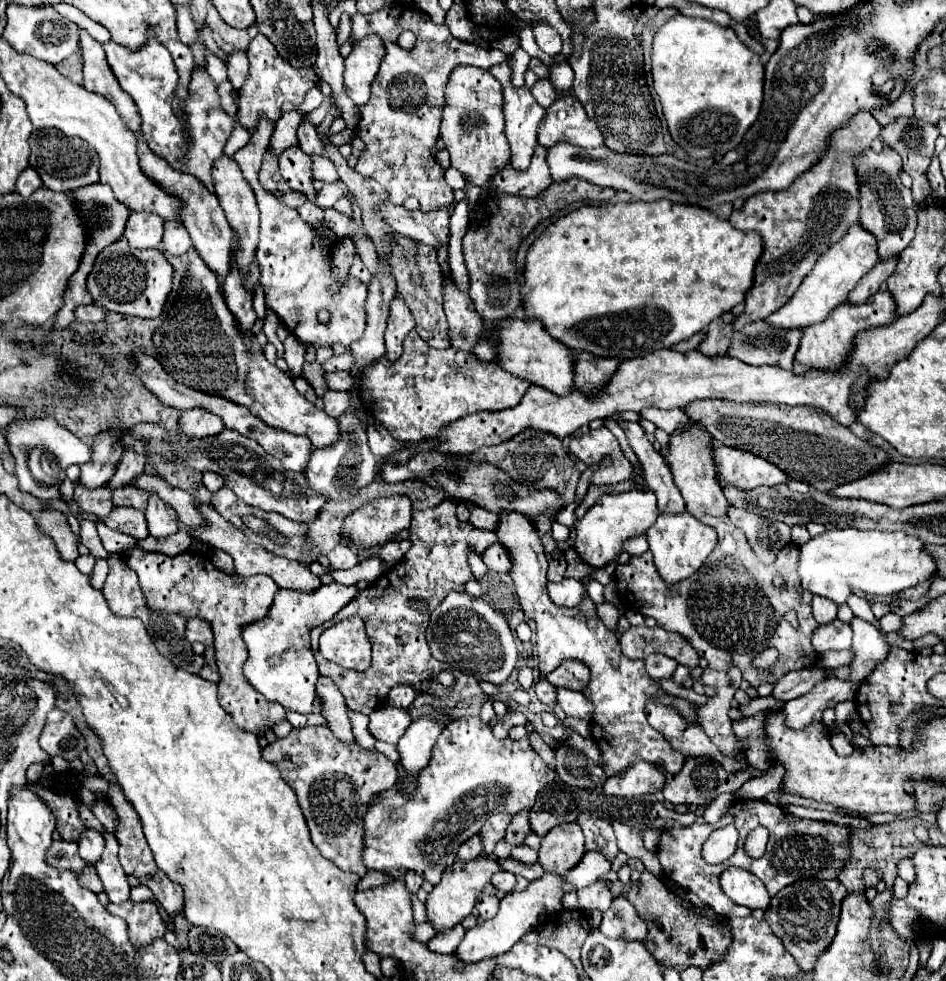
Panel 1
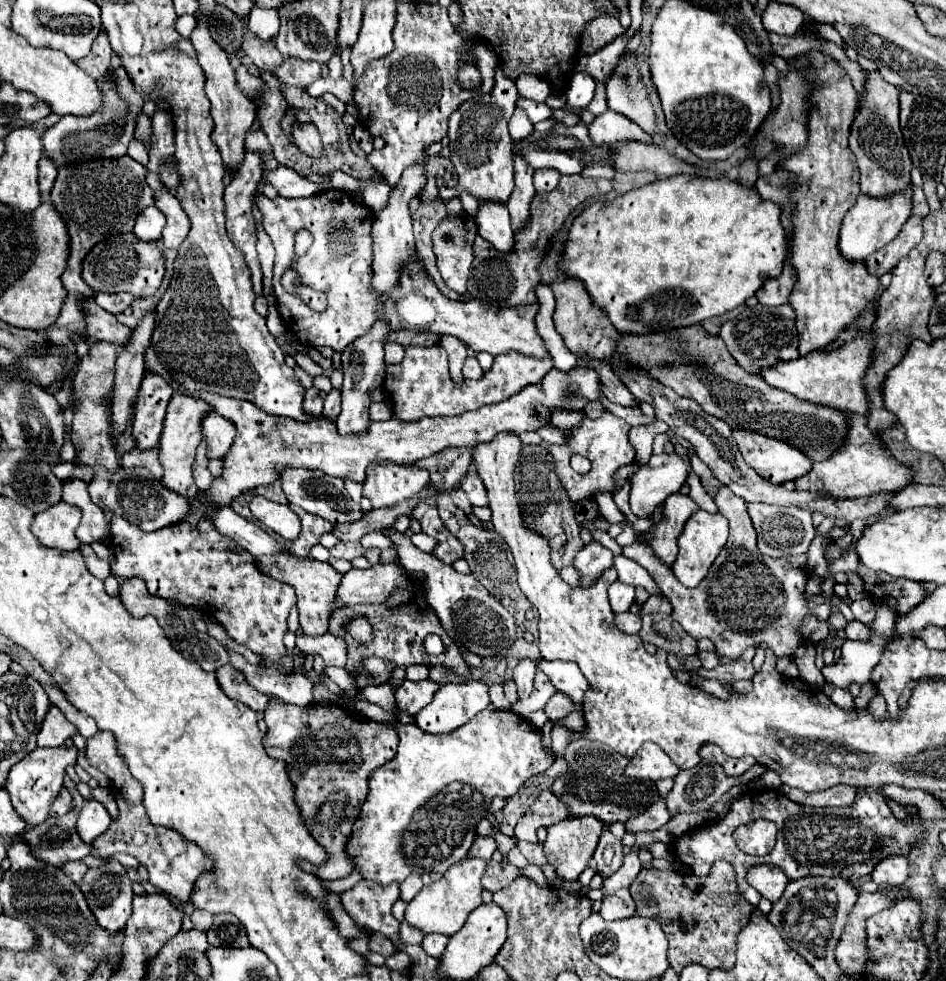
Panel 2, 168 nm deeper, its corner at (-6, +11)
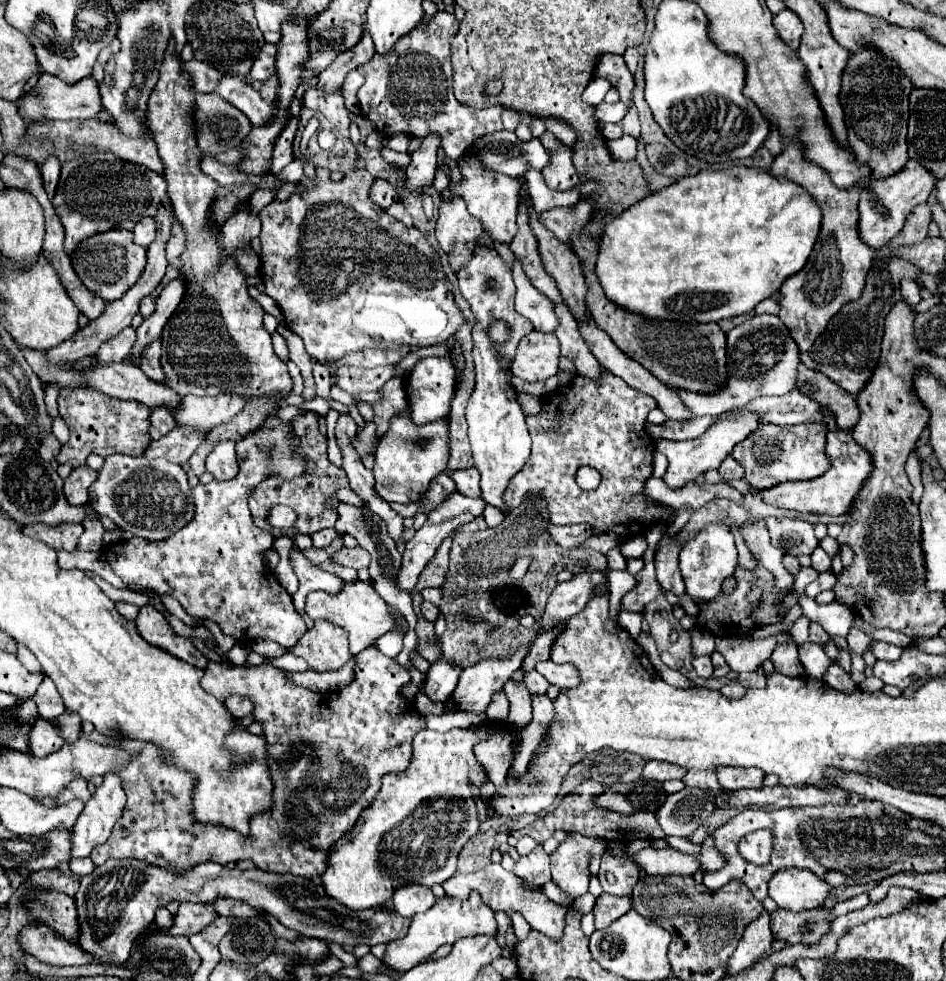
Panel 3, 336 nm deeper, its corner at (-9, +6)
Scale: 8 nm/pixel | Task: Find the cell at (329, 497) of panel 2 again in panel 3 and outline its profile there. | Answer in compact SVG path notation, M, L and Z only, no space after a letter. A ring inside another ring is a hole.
M334 502L332 504L336 510L338 510L338 522L334 524L334 528L338 532L348 532L350 536L354 536L358 540L358 544L370 552L372 556L372 562L370 562L370 576L374 580L374 590L386 600L388 606L394 606L410 624L410 630L416 626L416 614L412 610L412 598L410 594L406 594L406 590L398 590L398 570L402 566L402 554L396 550L396 542L388 536L388 530L386 530L386 522L382 522L382 518L378 518L374 512L364 510L362 508L356 508L356 506L350 506L350 504L340 504L340 502Z

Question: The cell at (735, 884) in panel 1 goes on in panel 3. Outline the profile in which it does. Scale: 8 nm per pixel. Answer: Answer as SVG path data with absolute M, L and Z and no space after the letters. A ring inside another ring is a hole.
M786 868L778 870L768 882L768 896L778 908L802 912L824 906L826 900L832 898L832 886L810 870Z

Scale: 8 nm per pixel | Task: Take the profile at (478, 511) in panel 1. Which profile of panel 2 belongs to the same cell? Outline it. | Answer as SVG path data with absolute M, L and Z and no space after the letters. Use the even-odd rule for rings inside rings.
M463 477L461 489L467 493L471 505L487 507L487 489L483 489L483 481L479 481L479 477Z

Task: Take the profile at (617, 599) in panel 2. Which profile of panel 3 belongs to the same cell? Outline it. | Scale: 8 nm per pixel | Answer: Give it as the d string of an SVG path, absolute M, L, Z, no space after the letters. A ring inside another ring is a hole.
M620 612L618 614L618 624L636 640L642 632L642 616L640 614L634 614L634 612Z

